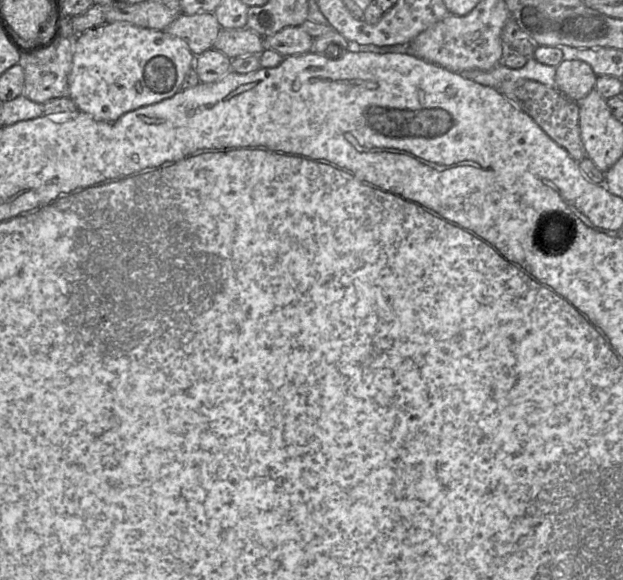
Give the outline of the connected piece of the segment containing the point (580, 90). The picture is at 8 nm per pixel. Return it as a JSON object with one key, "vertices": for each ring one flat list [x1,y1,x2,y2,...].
{"vertices":[[563,59,556,67,556,89,578,103,595,88,597,77,588,63]]}

